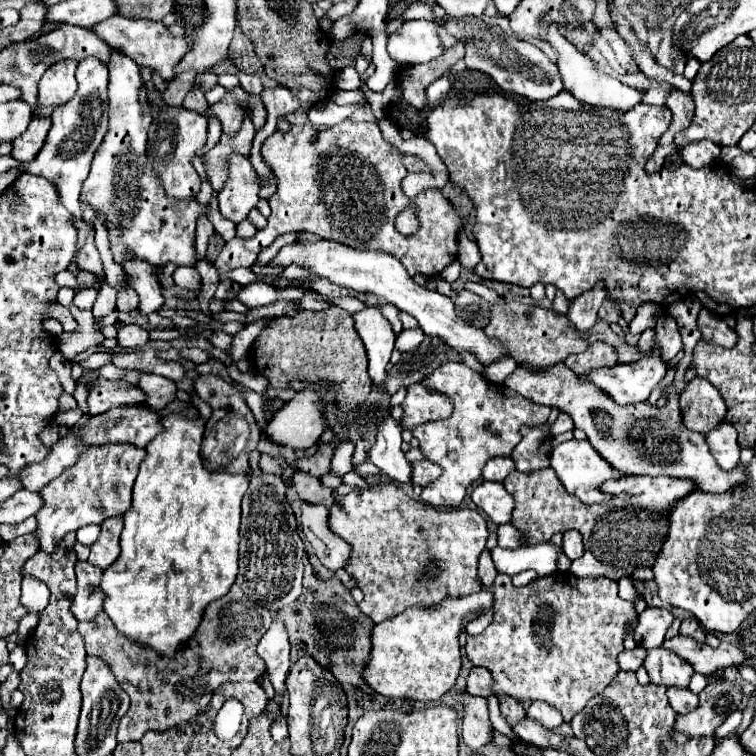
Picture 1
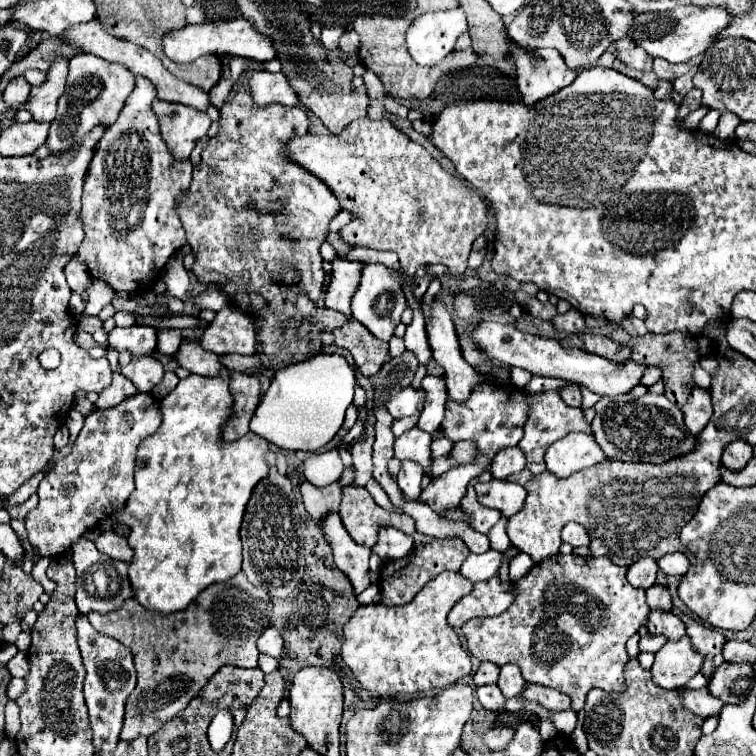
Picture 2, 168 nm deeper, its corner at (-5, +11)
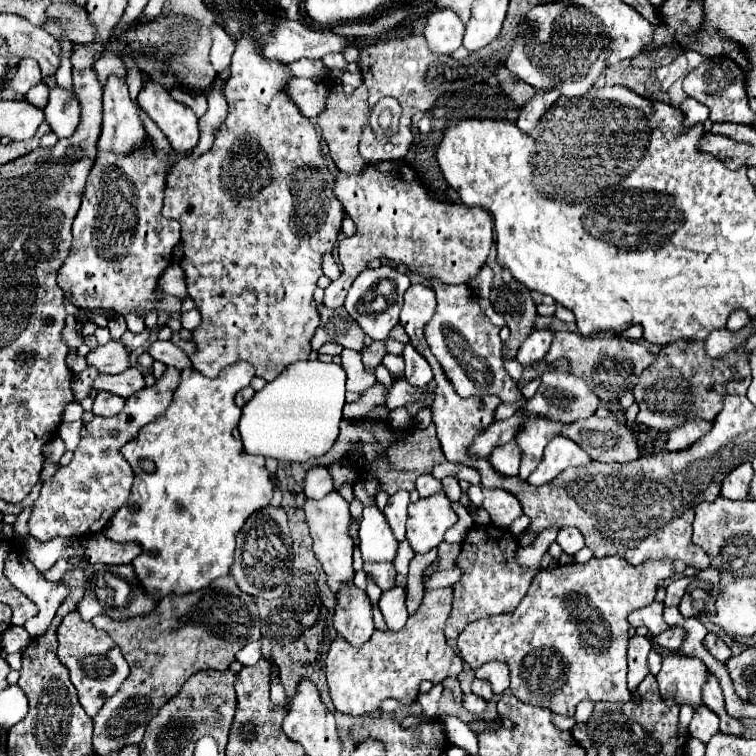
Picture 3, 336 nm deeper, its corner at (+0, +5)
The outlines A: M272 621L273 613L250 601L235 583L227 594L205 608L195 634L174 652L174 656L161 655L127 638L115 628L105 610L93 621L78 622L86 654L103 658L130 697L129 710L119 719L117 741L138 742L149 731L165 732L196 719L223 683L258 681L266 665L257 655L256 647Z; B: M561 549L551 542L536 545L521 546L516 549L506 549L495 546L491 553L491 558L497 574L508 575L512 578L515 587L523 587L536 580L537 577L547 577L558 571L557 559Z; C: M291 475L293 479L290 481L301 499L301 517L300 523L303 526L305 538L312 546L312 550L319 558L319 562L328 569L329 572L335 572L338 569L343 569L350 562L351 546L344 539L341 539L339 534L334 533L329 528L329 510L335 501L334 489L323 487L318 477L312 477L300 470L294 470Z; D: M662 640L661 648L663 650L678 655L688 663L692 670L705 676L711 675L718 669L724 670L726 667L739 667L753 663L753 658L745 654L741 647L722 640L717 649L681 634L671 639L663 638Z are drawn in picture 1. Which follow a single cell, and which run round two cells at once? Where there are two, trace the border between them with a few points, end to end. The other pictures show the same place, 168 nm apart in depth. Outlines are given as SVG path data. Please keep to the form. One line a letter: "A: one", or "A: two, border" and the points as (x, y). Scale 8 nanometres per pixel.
A: one
B: two, border (537, 576), (530, 568), (527, 568), (518, 572), (512, 578)
C: two, border (302, 502), (322, 504), (328, 510)
D: one

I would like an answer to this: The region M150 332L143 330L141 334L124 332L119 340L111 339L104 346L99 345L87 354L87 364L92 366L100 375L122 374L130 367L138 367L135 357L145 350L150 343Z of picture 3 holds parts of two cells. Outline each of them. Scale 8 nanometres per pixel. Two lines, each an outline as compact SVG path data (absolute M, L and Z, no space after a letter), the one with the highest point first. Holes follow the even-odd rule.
M148 329L143 330L141 334L133 334L128 331L124 332L123 336L119 338L119 342L123 344L125 350L130 354L130 367L138 367L135 357L140 351L145 350L150 343L150 332Z
M111 339L104 346L99 345L87 354L87 364L92 366L100 375L122 374L130 368L130 354L118 340Z

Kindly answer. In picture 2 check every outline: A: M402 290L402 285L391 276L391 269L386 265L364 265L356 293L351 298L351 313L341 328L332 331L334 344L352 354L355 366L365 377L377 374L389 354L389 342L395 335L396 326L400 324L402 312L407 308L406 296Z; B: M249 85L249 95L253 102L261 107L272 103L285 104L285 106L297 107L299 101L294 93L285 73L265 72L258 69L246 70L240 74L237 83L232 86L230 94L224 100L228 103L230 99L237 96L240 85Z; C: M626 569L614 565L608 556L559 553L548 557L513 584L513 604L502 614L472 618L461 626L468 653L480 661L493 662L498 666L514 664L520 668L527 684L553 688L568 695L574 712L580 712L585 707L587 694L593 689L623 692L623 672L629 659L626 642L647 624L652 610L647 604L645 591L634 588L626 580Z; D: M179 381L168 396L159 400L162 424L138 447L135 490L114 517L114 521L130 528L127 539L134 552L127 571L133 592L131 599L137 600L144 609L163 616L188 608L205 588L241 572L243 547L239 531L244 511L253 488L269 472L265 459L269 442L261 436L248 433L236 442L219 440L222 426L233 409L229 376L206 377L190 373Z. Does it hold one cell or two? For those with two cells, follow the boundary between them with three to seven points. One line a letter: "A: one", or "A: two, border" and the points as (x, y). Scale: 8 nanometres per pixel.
A: two, border (350, 313), (378, 339), (388, 343)
B: one
C: one
D: one

